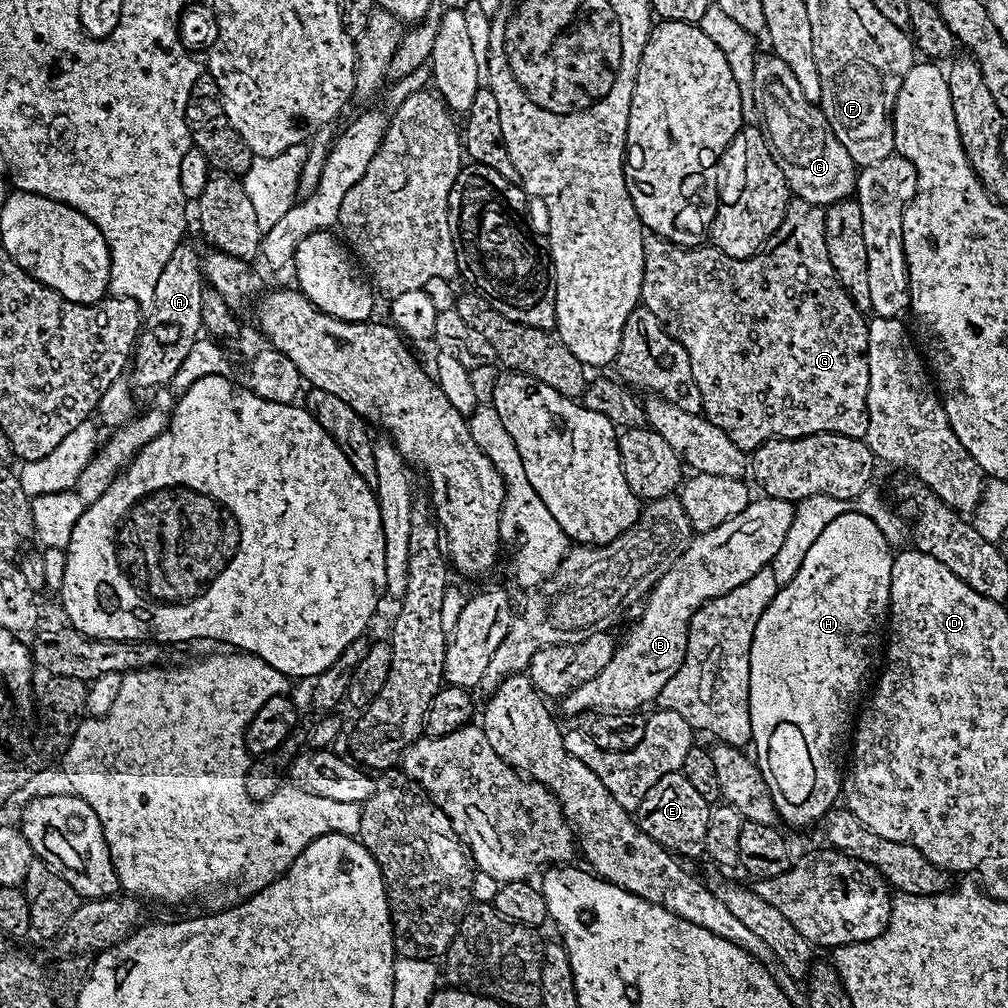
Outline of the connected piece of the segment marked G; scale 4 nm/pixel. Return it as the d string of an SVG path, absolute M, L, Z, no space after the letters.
M789 199L786 214L782 218L782 226L772 235L770 243L761 248L755 256L747 256L744 260L730 258L714 246L684 248L661 236L651 234L644 238L644 273L640 287L640 304L664 329L686 350L690 358L690 370L694 374L694 382L702 394L704 407L702 415L718 430L722 430L740 448L755 450L767 440L797 440L800 436L813 436L823 432L833 432L843 436L857 438L867 437L868 407L866 394L870 374L868 373L868 320L865 313L856 307L848 297L848 292L838 282L838 274L834 274L834 266L830 266L830 254L826 254L826 234L824 233L824 208L805 200Z

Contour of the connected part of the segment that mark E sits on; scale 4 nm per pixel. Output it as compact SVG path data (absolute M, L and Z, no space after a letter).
M678 771L658 778L658 782L654 782L650 790L646 790L646 798L642 798L642 802L636 807L634 819L645 834L654 838L654 842L677 857L703 857L706 826L710 826L712 809L710 801L702 798L698 790L694 790L694 785L684 777L683 771Z

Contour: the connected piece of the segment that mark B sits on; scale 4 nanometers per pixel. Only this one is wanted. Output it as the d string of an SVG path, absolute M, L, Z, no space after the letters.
M771 498L753 499L730 522L714 526L714 530L693 535L688 549L666 568L660 579L651 585L648 601L640 621L628 632L628 637L602 666L602 670L590 682L563 697L564 712L579 717L585 712L635 712L643 704L659 701L662 686L674 678L686 658L688 627L692 616L703 604L718 598L754 578L758 570L769 567L782 550L782 542L794 515L790 500Z

